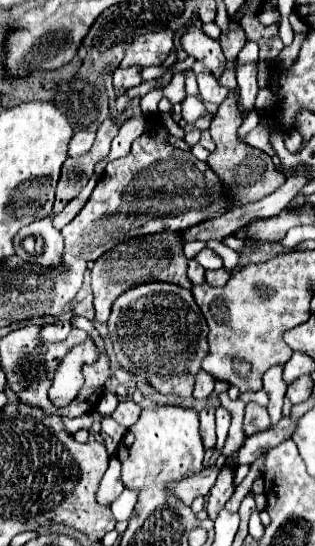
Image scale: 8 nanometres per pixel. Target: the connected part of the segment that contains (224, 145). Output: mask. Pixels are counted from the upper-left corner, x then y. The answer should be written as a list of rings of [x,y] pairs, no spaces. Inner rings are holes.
[[[214,118],[210,124],[210,134],[212,134],[212,140],[216,142],[216,150],[208,156],[206,162],[222,178],[222,182],[226,186],[238,186],[238,190],[234,192],[236,202],[248,204],[248,202],[256,202],[256,200],[272,194],[276,188],[280,188],[286,182],[286,178],[284,178],[284,174],[280,174],[280,170],[276,168],[276,164],[272,162],[272,158],[268,154],[240,142],[236,138],[236,132],[238,132],[238,126],[234,124],[234,120],[230,120],[230,118],[216,120]]]

